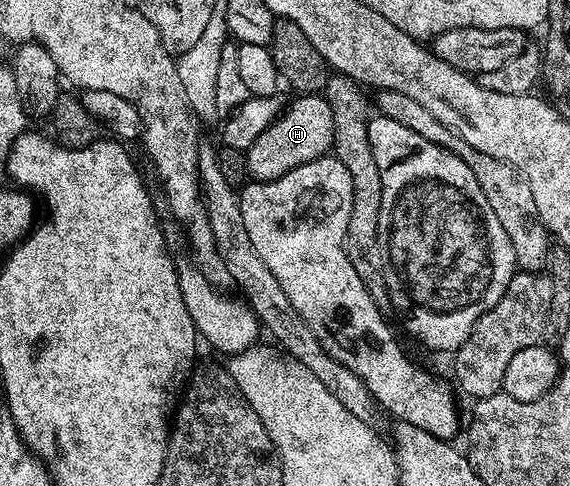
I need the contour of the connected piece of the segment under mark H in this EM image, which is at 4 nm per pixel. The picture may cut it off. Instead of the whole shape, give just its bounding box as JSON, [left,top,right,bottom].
[244,93,335,181]

